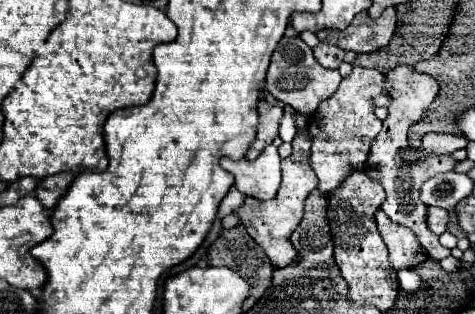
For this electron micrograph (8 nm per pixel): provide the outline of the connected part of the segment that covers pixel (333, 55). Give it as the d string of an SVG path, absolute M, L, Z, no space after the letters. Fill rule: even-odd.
M319 44L313 48L313 54L315 54L317 62L321 62L325 68L339 68L339 64L343 62L345 50L341 50L339 46L333 46L333 44Z

